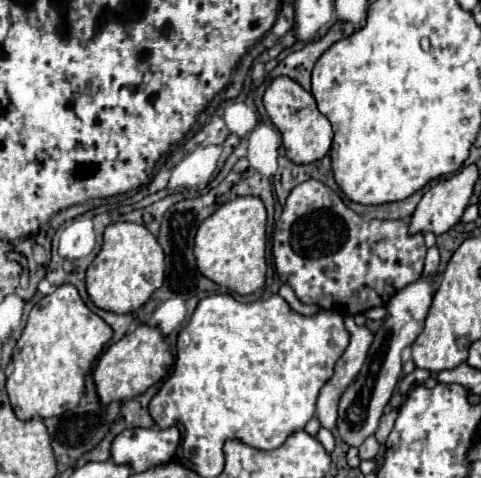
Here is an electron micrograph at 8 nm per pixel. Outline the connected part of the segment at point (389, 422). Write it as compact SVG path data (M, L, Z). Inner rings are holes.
M397 409L395 411L391 411L391 413L387 413L387 415L383 415L381 417L381 421L379 421L379 427L377 427L377 431L375 431L375 437L377 437L377 441L383 445L385 441L387 441L387 435L391 433L391 429L393 429L393 423L395 423L395 419L397 419Z

